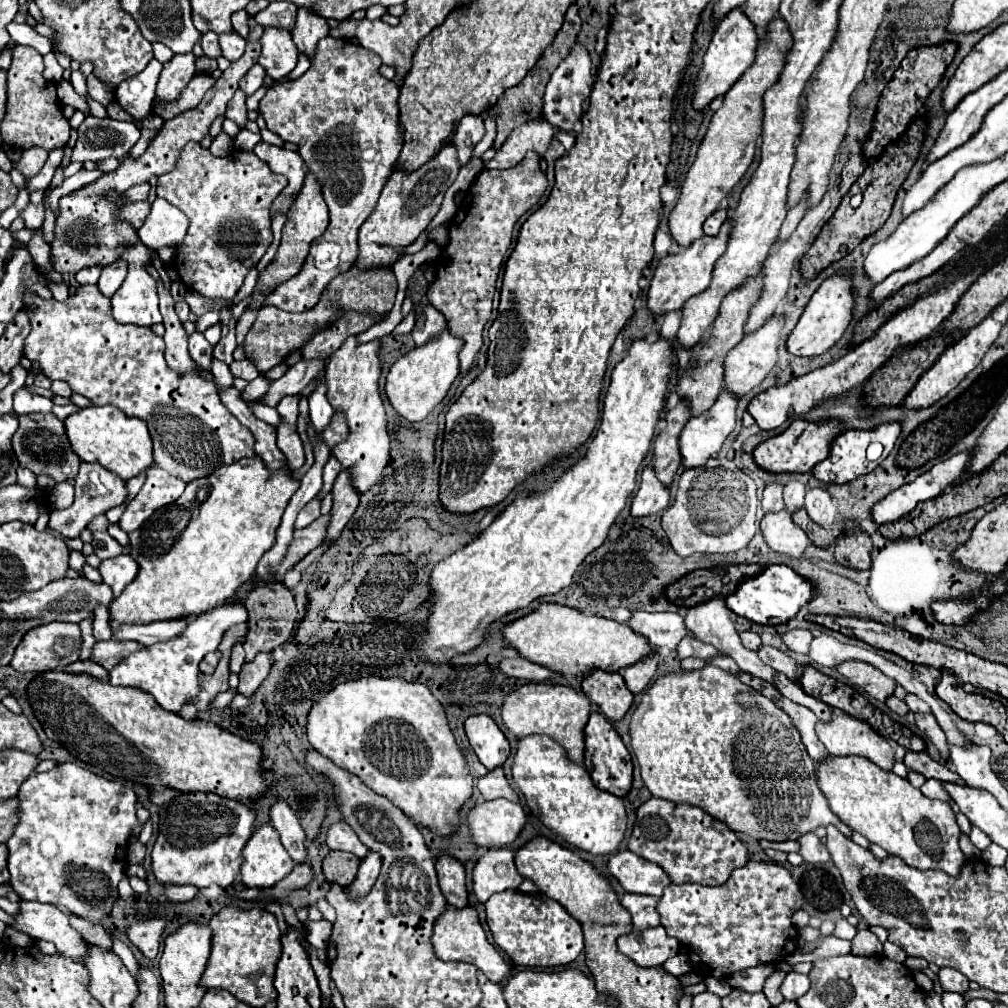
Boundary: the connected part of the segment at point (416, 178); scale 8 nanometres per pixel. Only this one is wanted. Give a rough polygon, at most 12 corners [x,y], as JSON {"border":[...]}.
{"border":[[446,144],[398,168],[358,232],[356,266],[392,266],[460,170]]}

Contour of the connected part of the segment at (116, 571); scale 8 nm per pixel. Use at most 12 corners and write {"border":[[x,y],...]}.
{"border":[[128,554],[102,560],[98,572],[114,596],[134,580],[138,564]]}

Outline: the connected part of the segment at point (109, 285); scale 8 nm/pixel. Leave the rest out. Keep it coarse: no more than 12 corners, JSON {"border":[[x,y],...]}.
{"border":[[124,258],[102,268],[100,292],[110,298],[126,276]]}

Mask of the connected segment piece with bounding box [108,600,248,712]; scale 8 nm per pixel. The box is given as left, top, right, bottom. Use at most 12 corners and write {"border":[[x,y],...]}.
{"border":[[242,600],[190,618],[174,640],[124,658],[108,682],[134,686],[178,712],[198,694],[198,664],[228,628]]}

